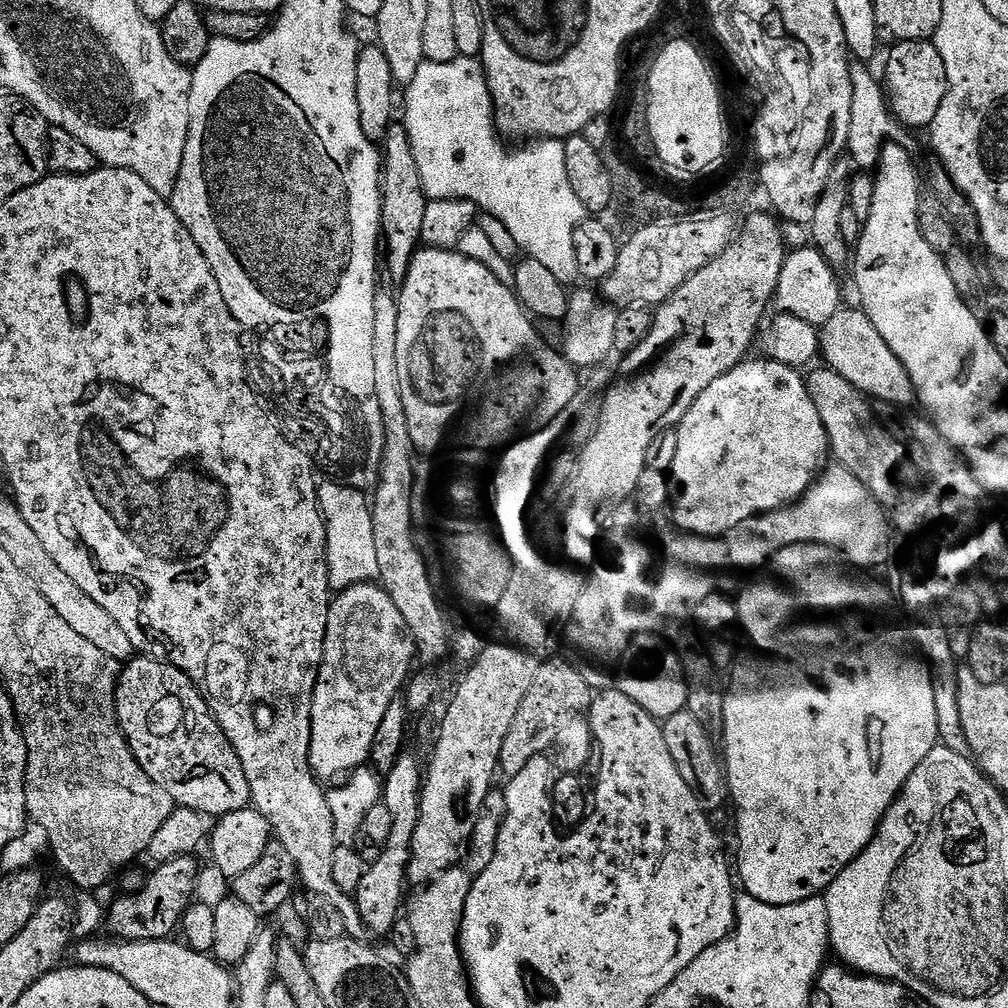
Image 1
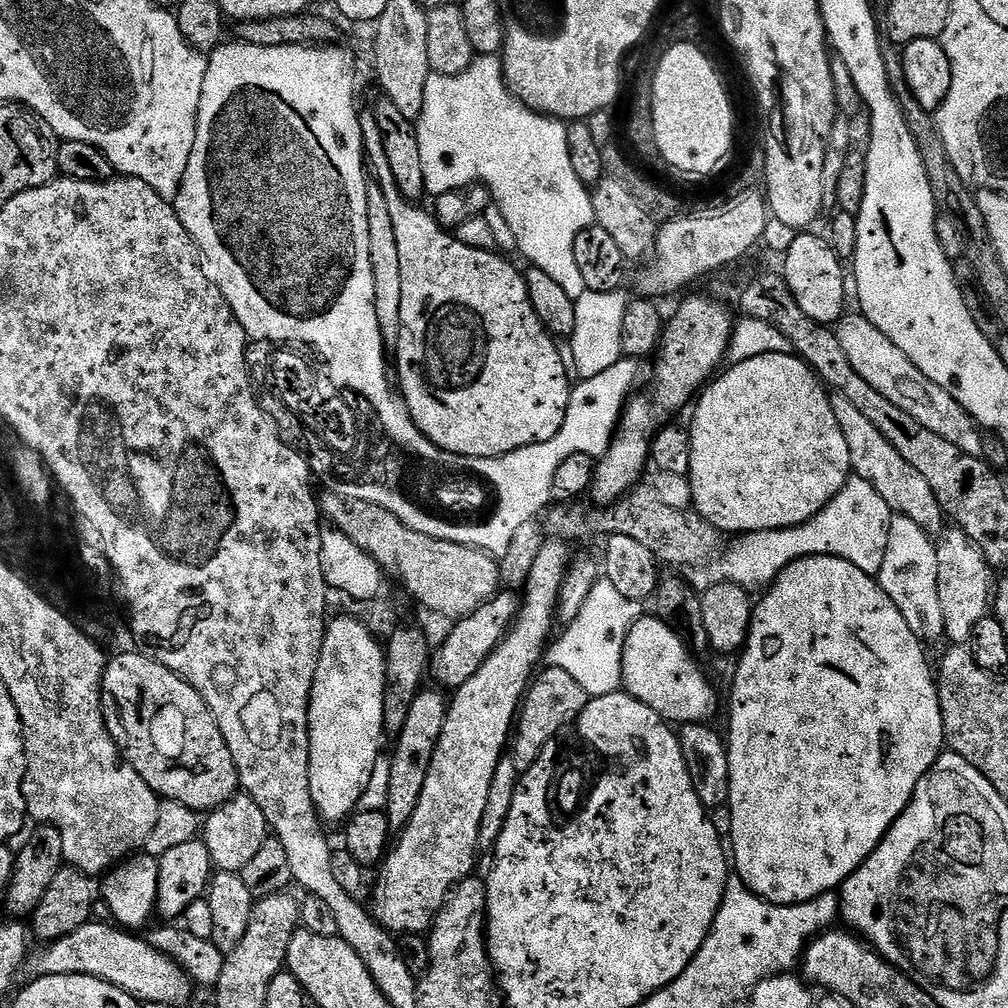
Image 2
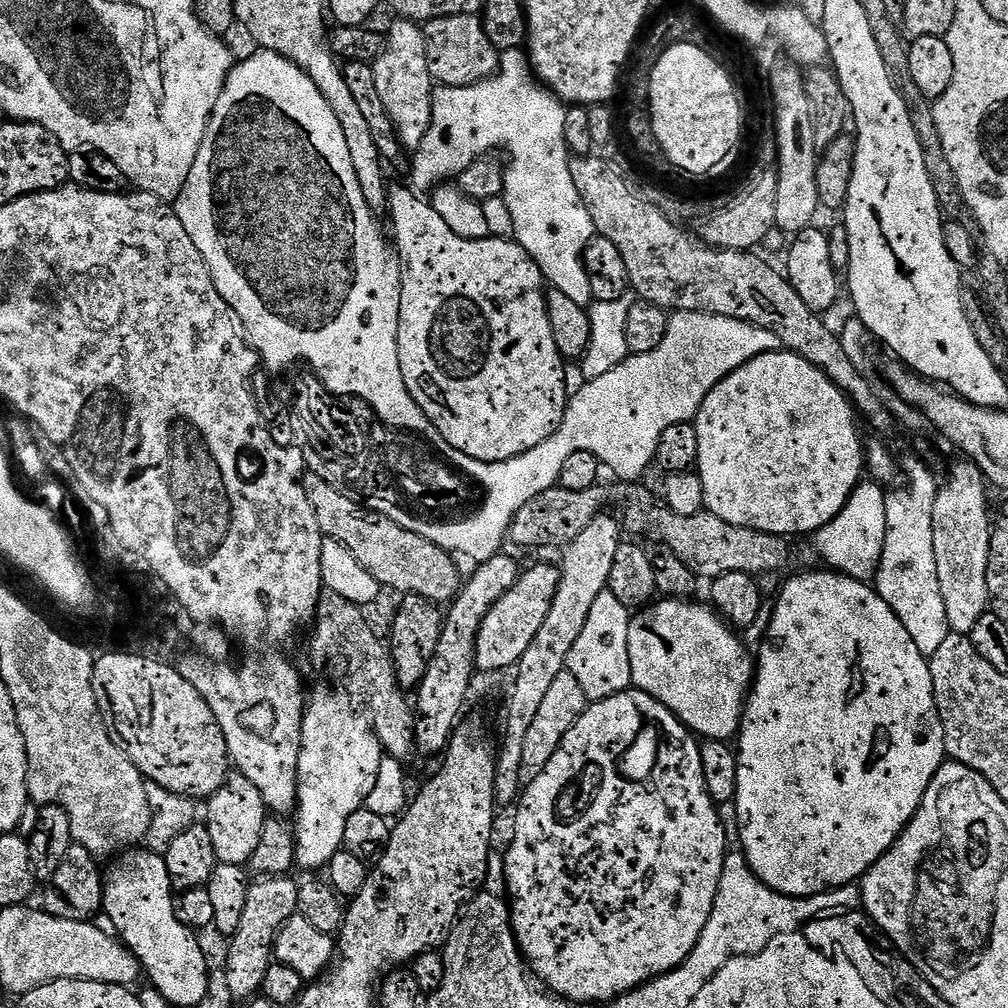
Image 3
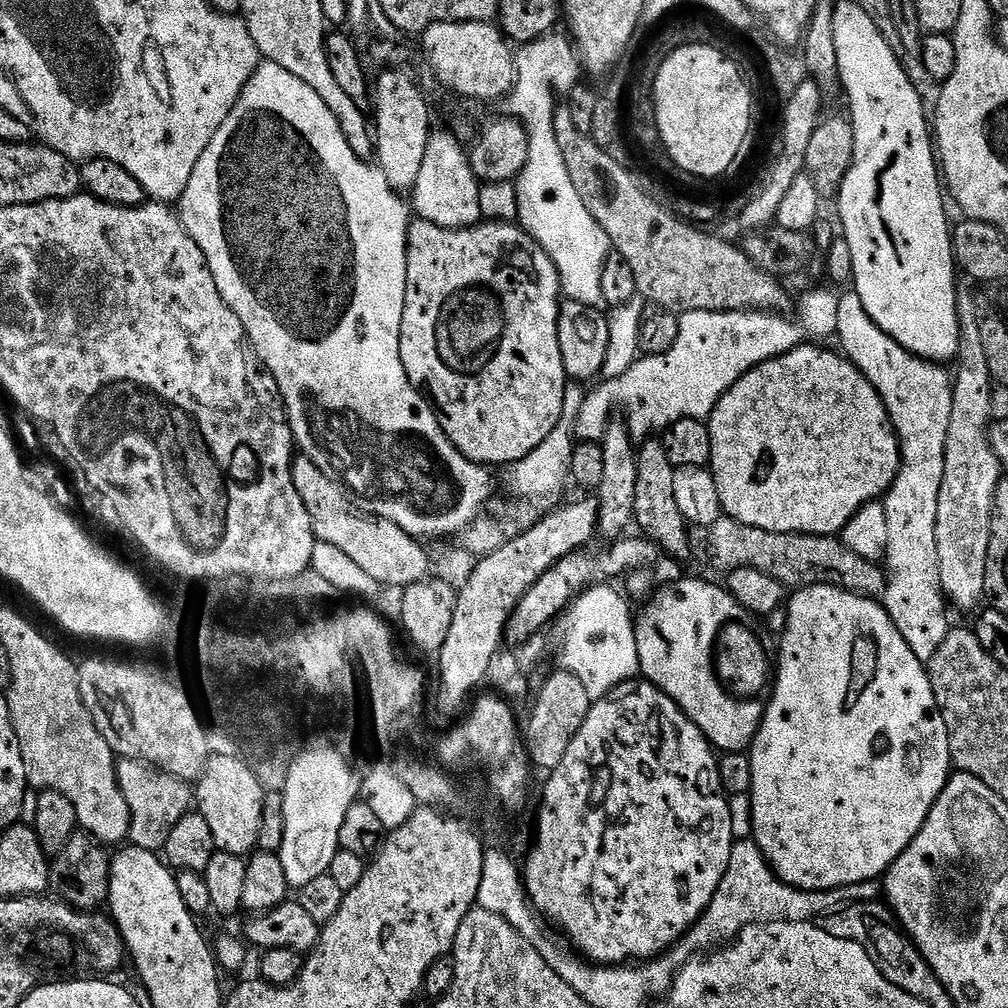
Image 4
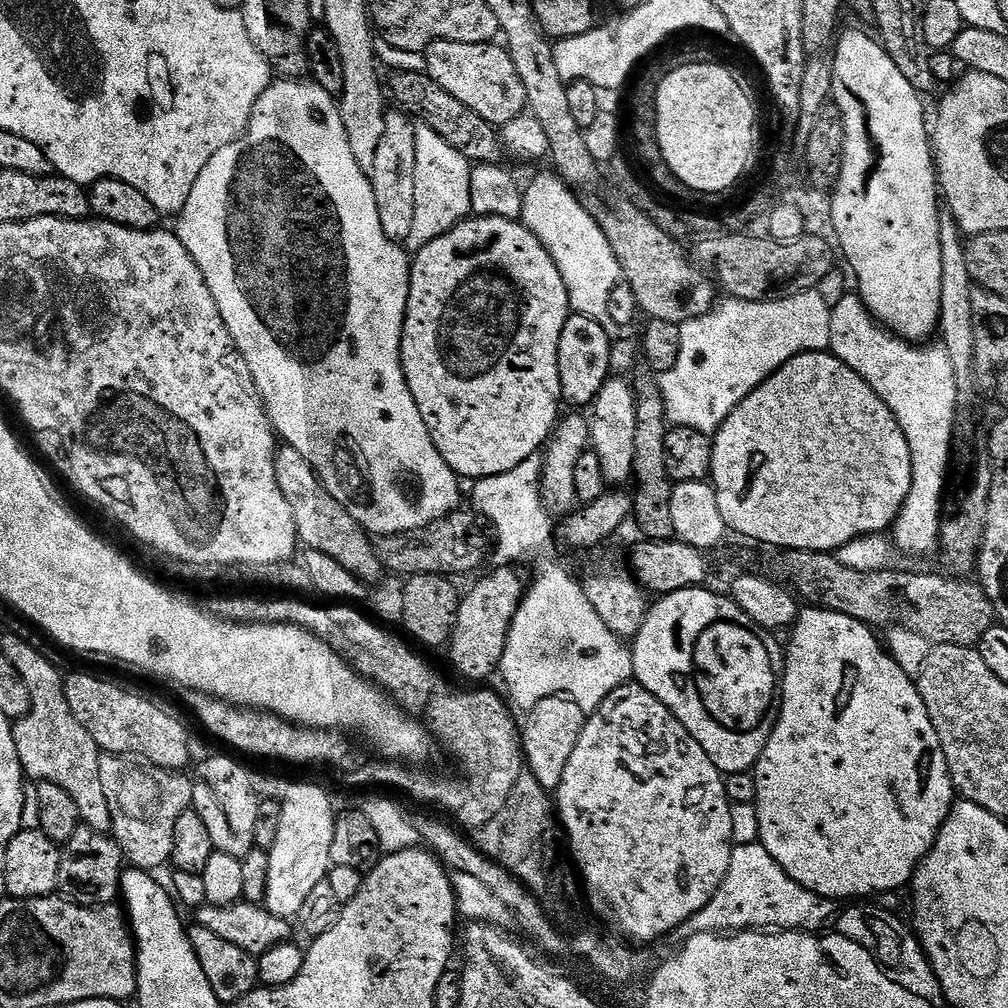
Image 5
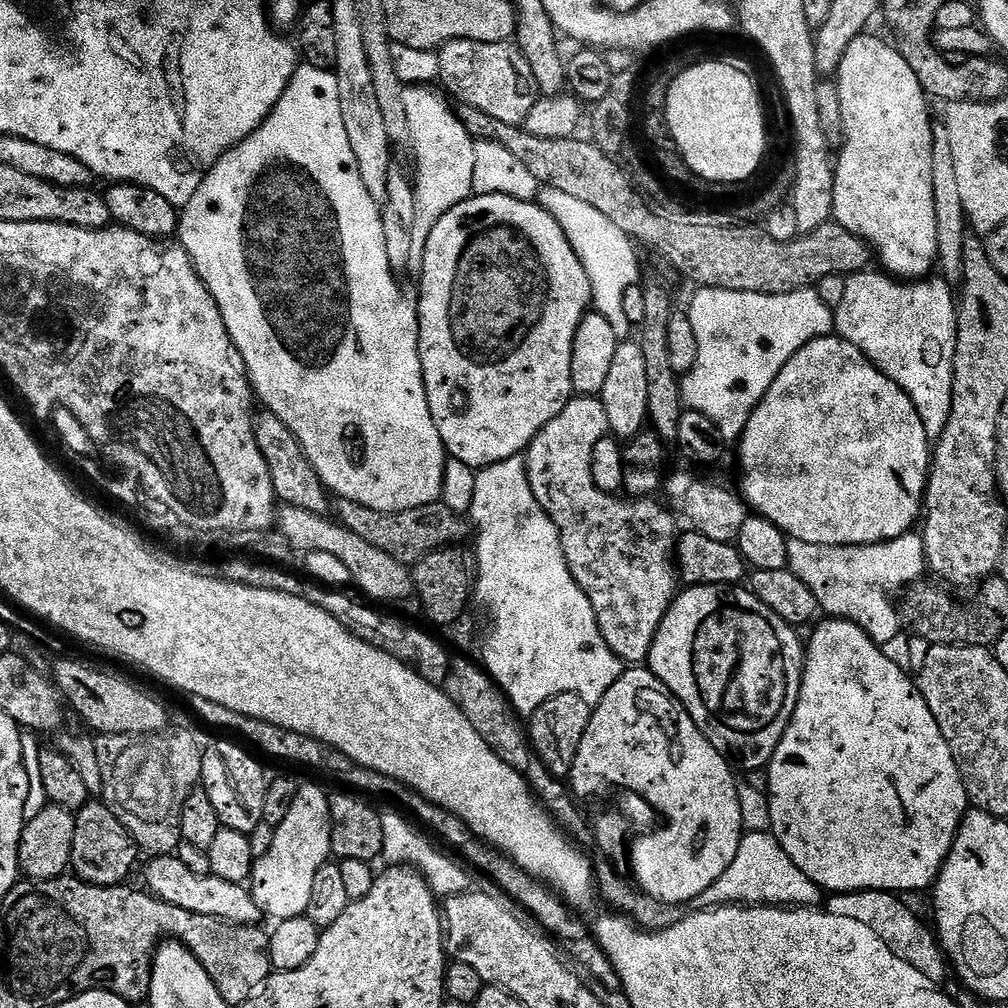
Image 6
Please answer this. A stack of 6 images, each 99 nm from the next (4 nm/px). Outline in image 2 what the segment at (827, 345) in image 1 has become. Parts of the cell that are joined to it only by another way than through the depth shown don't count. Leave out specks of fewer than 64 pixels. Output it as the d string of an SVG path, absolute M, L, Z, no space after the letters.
M844 314L841 316L834 331L838 343L846 353L846 359L849 360L850 366L854 366L856 373L865 382L870 382L870 386L874 386L874 390L878 390L878 394L882 394L882 398L894 402L894 406L906 410L906 414L912 415L921 426L926 426L926 430L934 430L934 434L946 438L946 442L958 446L958 450L966 450L966 454L983 457L986 436L980 425L972 421L970 414L966 414L966 410L962 410L962 406L958 406L958 402L954 402L954 398L950 398L950 394L946 394L946 390L942 390L942 386L938 386L938 382L930 382L930 378L926 378L926 374L922 374L922 370L918 370L918 366L914 366L914 362L910 362L910 358L906 358L906 354L902 354L902 350L898 350L898 346L894 346L894 342L890 342L890 338L886 338L886 334L882 334L882 330L878 330L878 326L874 326L874 322L867 320L863 314L855 315Z

